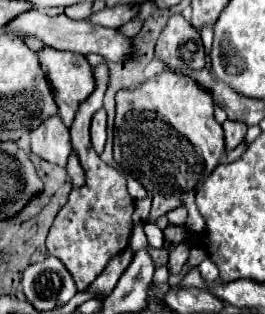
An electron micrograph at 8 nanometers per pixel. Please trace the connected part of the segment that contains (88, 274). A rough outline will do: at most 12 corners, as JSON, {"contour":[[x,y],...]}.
{"contour":[[96,91],[70,127],[86,183],[74,189],[46,237],[76,289],[128,247],[134,199],[126,179],[90,147]]}

